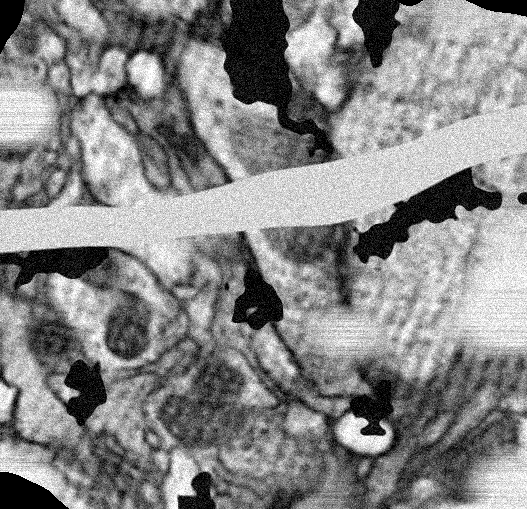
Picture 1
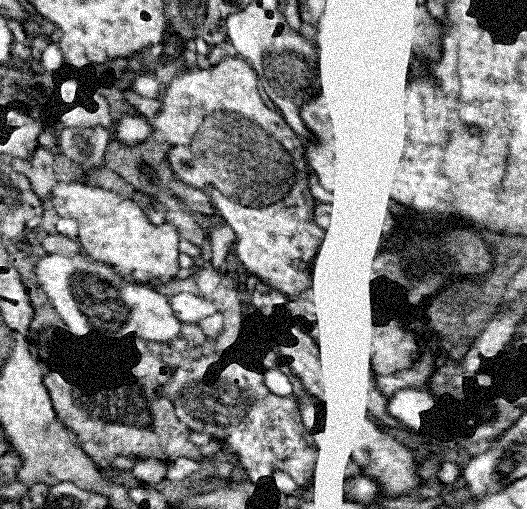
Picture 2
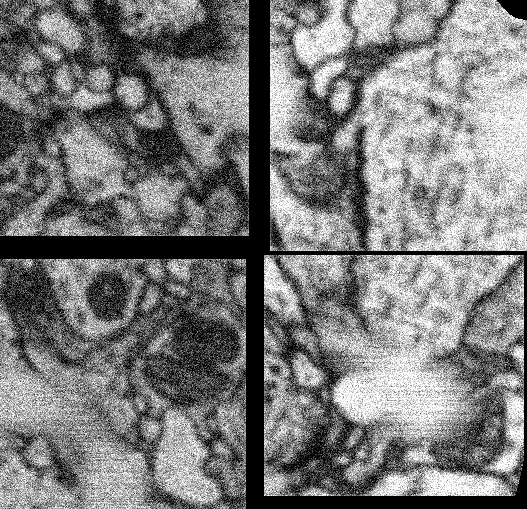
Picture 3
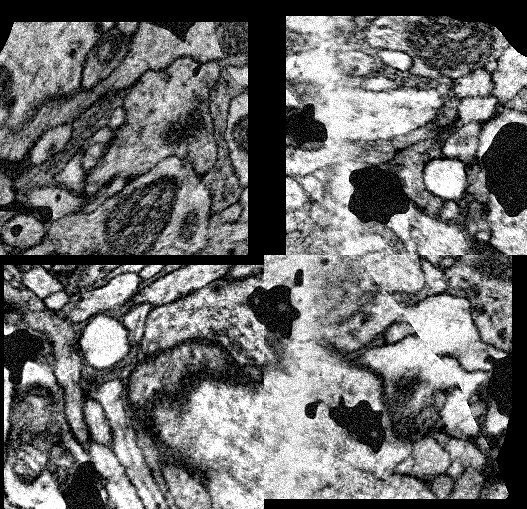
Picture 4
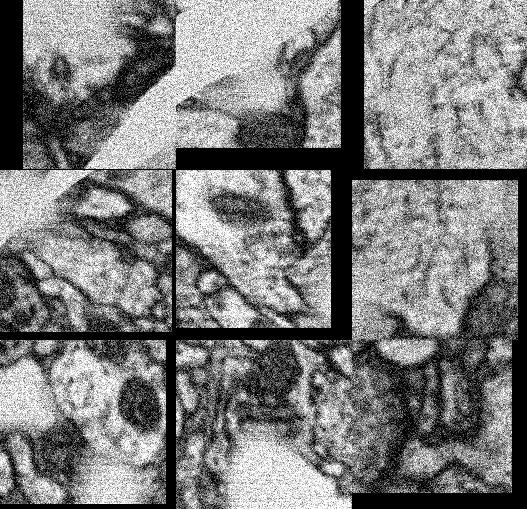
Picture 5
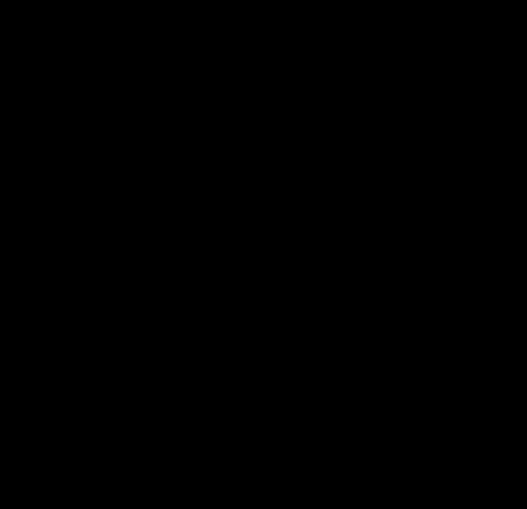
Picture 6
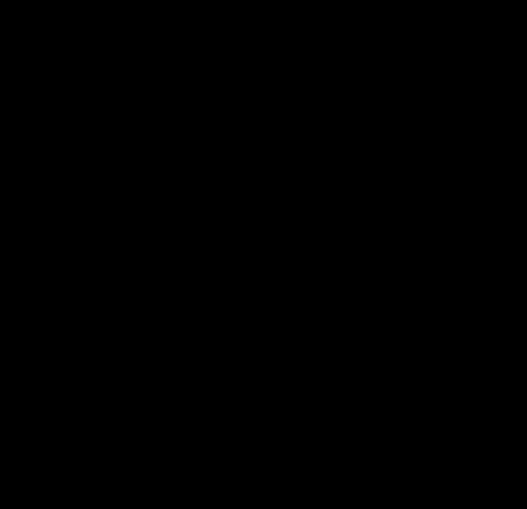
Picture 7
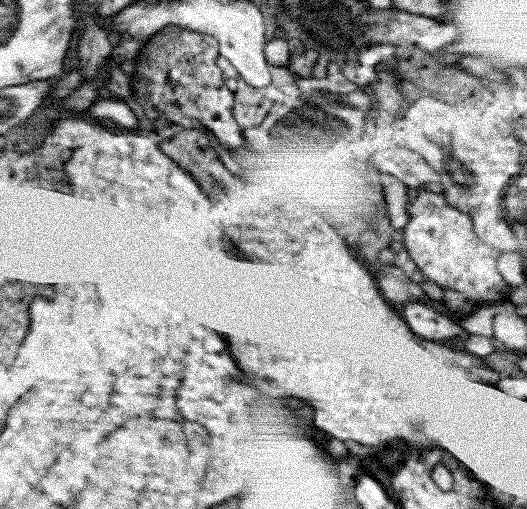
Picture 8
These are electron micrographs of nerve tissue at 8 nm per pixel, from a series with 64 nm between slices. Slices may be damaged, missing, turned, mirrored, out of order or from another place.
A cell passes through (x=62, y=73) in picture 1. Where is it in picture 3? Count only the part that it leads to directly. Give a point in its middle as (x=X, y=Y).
(x=36, y=84)

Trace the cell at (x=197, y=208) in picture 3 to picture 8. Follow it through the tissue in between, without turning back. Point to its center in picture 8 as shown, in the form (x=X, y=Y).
(x=396, y=192)

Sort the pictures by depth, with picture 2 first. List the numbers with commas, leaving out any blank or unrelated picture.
2, 4, 1, 3, 5, 8

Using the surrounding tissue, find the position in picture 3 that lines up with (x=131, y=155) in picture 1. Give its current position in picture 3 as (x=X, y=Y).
(x=114, y=164)

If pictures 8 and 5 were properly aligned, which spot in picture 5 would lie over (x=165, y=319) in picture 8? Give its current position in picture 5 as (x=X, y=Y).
(x=386, y=213)

